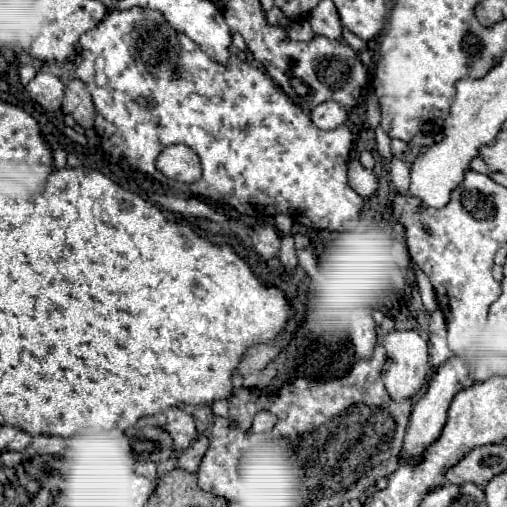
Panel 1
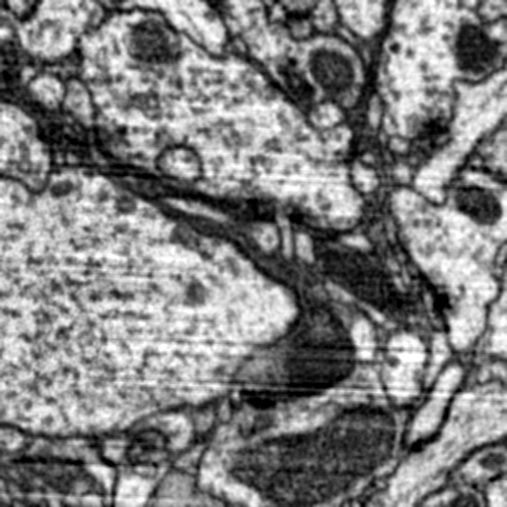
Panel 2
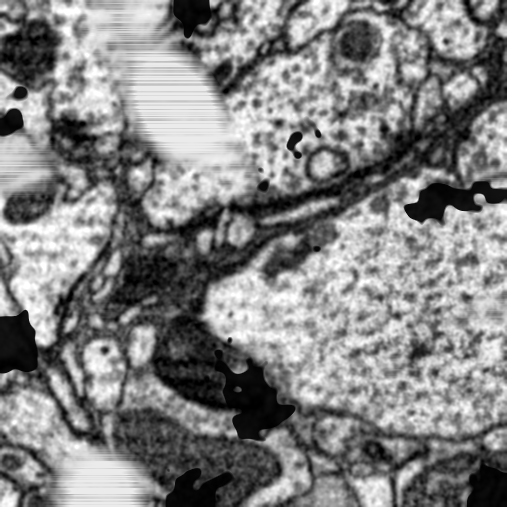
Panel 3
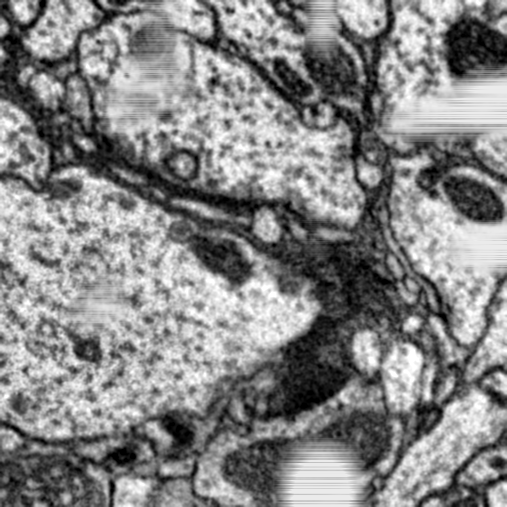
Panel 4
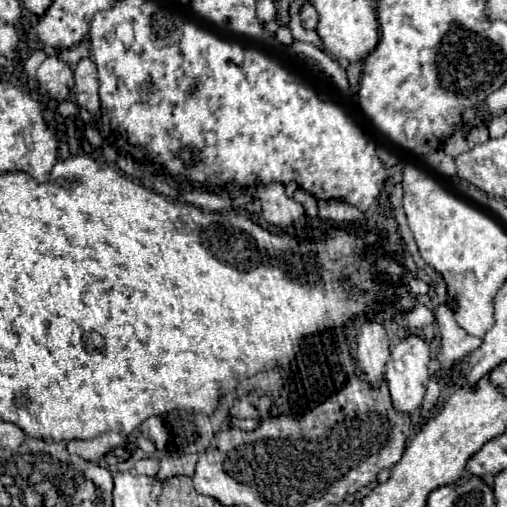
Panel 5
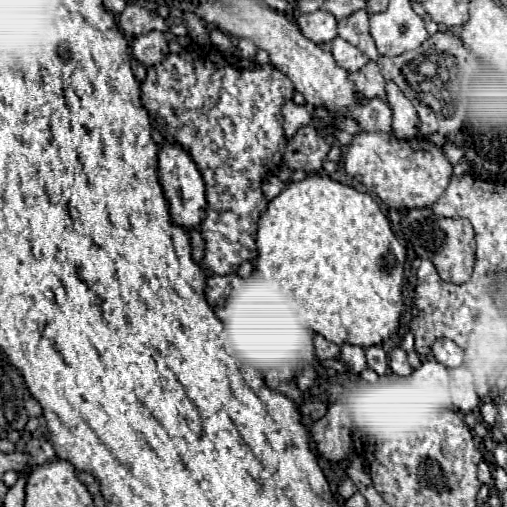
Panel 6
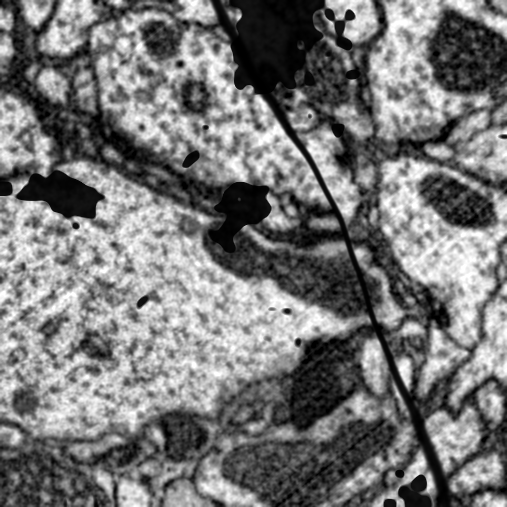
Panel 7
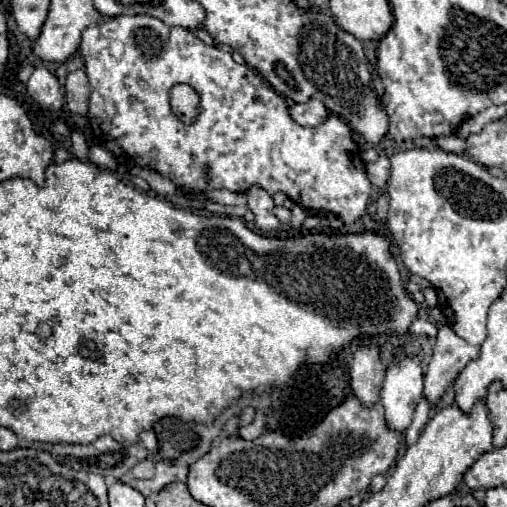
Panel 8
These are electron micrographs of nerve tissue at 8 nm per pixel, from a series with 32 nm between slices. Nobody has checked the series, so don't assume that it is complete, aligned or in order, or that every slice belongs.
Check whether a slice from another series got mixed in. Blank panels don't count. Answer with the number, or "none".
6

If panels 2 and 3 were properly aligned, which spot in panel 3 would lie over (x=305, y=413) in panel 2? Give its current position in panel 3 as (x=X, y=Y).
(x=201, y=413)

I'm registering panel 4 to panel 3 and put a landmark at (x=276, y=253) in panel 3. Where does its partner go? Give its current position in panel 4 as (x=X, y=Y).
(x=230, y=253)

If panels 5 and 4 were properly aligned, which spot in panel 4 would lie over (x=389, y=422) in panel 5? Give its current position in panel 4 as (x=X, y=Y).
(x=383, y=431)

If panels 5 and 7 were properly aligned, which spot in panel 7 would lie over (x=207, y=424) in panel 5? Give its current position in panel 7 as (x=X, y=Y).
(x=210, y=426)

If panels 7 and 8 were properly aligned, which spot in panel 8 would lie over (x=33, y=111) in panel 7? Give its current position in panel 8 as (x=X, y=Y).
(x=26, y=114)

